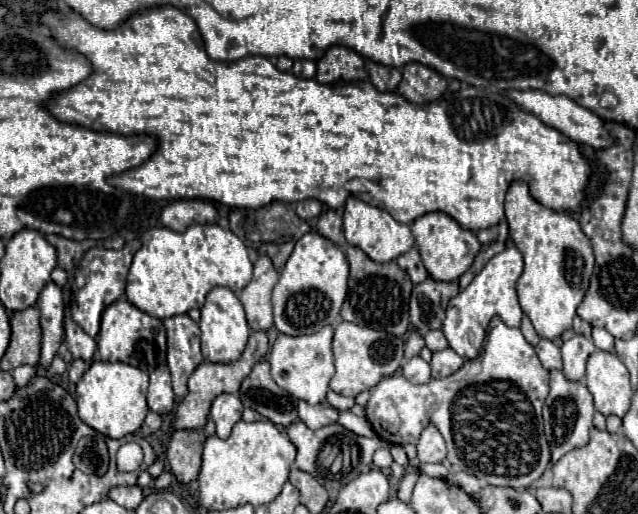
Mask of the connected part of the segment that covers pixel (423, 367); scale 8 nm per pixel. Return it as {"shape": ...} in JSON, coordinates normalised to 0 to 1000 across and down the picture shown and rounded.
{"shape":[[[657,691],[644,695],[641,702],[635,702],[632,714],[629,714],[629,722],[632,722],[632,733],[635,733],[638,741],[650,745],[650,749],[663,749],[663,745],[669,745],[669,741],[676,737],[672,706],[663,702]]]}

